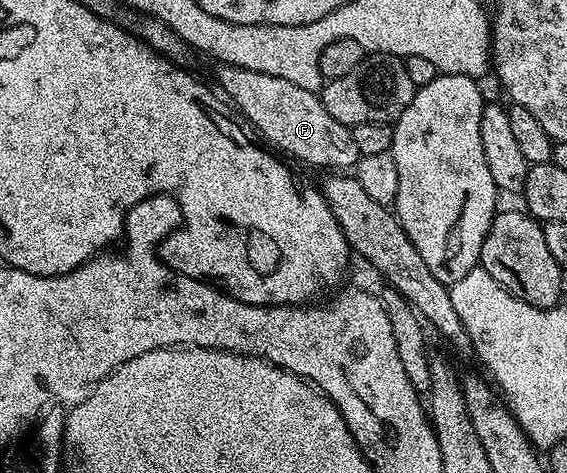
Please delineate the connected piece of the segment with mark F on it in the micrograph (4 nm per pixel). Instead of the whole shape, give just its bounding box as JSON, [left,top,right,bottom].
[216,64,361,172]

